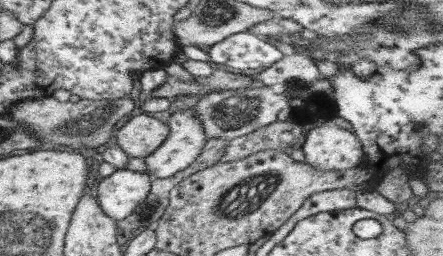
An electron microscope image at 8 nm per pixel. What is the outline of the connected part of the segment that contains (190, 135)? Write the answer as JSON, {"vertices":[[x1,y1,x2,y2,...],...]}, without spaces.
{"vertices":[[194,107,178,110,168,120,169,134,161,147,145,158,151,179,169,178,191,166,207,144]]}

